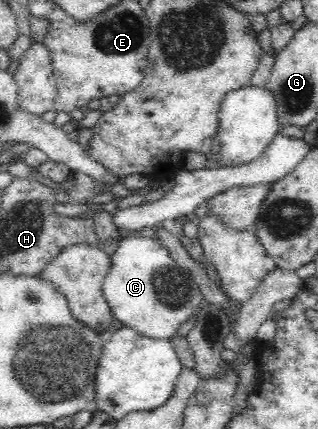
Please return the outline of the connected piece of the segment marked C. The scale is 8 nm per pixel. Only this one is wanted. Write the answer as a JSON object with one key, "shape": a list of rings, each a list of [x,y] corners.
{"shape":[[[129,238],[120,242],[117,252],[110,260],[110,270],[103,282],[102,294],[111,310],[111,314],[137,334],[153,339],[168,339],[177,337],[179,328],[202,306],[203,296],[198,284],[193,281],[186,269],[180,268],[171,259],[169,252],[158,240],[149,238]]]}

